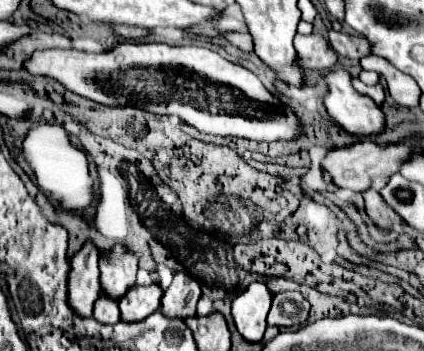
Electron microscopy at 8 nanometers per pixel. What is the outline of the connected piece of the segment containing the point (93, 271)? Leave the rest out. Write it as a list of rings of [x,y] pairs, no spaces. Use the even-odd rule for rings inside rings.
[[[88,242],[72,258],[68,274],[68,306],[78,318],[90,318],[92,306],[100,296],[98,250]]]

